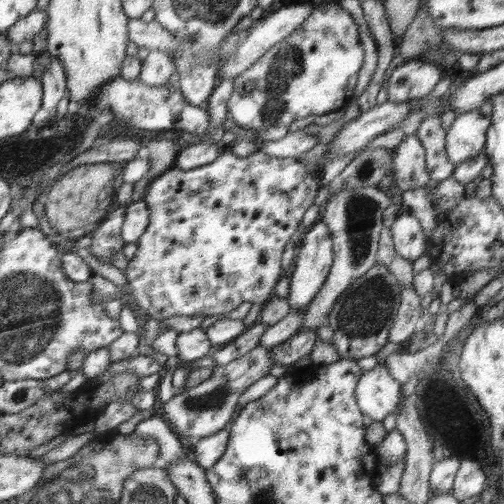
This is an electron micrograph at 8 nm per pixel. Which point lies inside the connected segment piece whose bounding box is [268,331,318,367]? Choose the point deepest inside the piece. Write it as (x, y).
(298, 346)

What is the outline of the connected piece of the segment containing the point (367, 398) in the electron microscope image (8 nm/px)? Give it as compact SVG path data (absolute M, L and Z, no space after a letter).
M376 365L362 373L355 388L355 397L367 421L382 421L397 408L401 386L384 365Z

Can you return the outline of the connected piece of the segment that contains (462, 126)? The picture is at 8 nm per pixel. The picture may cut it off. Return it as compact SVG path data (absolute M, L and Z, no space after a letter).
M479 111L464 112L457 115L445 136L448 161L456 166L482 153L485 148L486 133L491 125L491 118L481 115Z

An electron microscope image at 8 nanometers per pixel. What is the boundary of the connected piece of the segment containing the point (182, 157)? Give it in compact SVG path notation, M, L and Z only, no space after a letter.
M212 140L192 143L176 153L173 166L184 171L204 167L205 164L214 162L223 150L222 144L214 143Z

